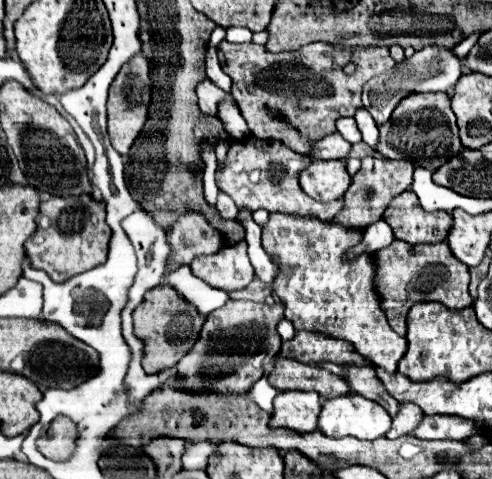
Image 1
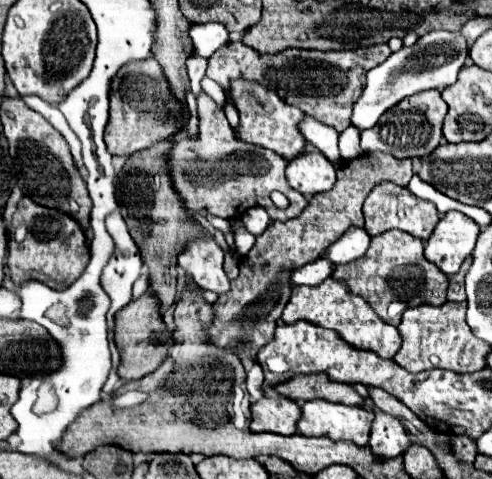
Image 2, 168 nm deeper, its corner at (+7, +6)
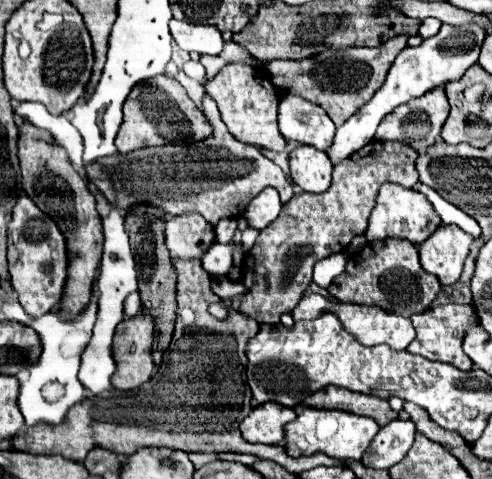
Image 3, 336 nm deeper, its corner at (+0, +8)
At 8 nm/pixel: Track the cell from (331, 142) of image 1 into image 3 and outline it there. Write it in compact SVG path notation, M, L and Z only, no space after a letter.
M228 64L222 72L206 82L206 92L216 100L222 120L228 126L228 132L244 144L252 144L266 150L284 150L288 146L286 138L278 130L278 104L280 92L272 86L272 82L260 74L258 68L242 66L242 64Z

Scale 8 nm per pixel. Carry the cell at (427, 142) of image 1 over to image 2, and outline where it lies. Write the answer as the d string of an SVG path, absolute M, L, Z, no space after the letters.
M425 90L421 94L409 96L393 110L387 110L377 126L361 132L363 152L389 152L395 158L421 158L431 154L441 144L441 126L447 114L447 104L437 90Z

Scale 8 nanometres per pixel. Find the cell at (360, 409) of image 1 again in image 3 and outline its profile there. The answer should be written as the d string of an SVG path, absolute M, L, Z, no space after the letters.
M306 408L298 418L288 424L286 428L286 448L288 454L298 456L298 454L312 454L312 452L324 452L328 456L346 460L360 460L366 448L370 446L372 438L378 432L378 424L368 418L368 416L358 416L352 412L342 412L342 410L324 410L324 408Z

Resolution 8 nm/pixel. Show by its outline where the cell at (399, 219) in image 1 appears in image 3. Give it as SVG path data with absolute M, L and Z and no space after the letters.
M386 182L380 186L376 206L370 214L366 238L368 238L368 242L374 242L374 240L382 240L386 236L396 236L396 238L406 238L414 244L422 244L426 238L430 238L434 234L434 230L440 224L442 224L440 216L436 214L434 206L428 202L428 198L424 194L420 194L418 190L412 190L412 188L404 188L400 184Z

